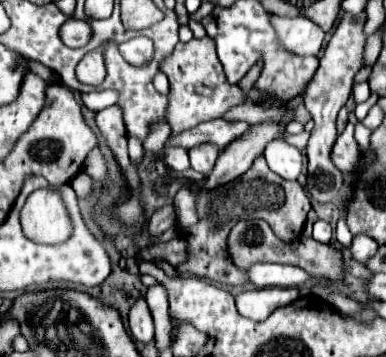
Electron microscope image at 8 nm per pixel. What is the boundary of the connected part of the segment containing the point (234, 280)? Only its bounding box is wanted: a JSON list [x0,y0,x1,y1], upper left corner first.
[177,155,311,285]

